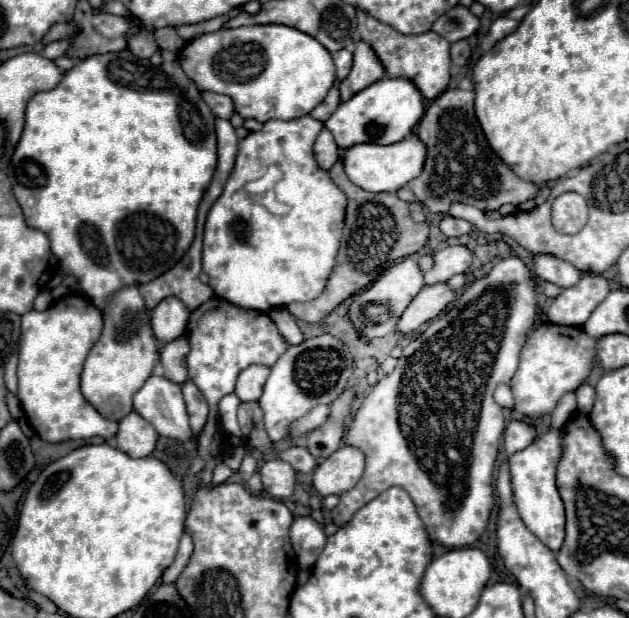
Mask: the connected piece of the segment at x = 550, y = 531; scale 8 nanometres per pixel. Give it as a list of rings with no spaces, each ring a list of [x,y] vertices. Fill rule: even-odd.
[[[548,429],[534,439],[526,449],[510,457],[514,503],[524,525],[552,551],[558,551],[564,541],[564,503],[556,487],[556,467],[562,457],[564,429]]]

